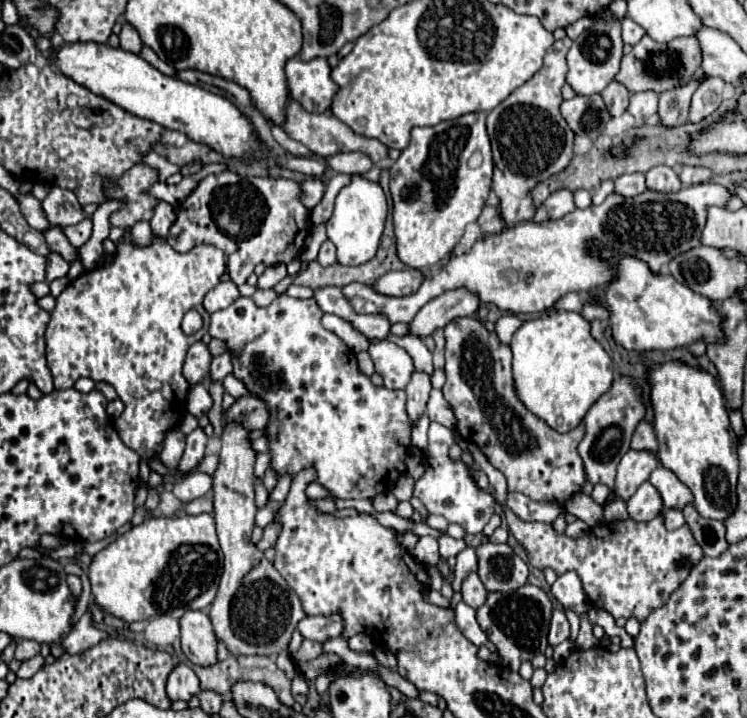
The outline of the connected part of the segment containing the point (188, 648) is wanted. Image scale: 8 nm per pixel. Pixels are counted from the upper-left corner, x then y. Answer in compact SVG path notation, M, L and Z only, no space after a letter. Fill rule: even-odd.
M187 611L181 619L181 649L185 657L201 667L209 667L217 663L217 637L213 633L213 625L203 611Z

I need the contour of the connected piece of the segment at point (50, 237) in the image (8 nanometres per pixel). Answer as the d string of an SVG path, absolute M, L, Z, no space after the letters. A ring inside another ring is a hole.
M49 227L49 229L45 229L43 237L45 237L45 241L47 241L49 249L51 249L51 251L55 251L55 253L59 253L59 255L63 255L63 259L65 259L65 261L69 261L69 263L71 263L71 261L79 259L77 249L69 243L69 239L63 235L63 231L61 231L59 227Z

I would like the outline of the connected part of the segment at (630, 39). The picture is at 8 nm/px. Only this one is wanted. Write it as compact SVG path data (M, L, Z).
M629 17L623 19L623 41L627 45L635 45L641 37L645 35L645 29L641 25L637 25L635 21L631 21Z

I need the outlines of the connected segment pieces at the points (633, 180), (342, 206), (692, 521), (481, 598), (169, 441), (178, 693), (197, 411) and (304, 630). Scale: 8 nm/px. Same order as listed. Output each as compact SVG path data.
M625 173L615 179L615 193L623 197L635 197L643 193L645 187L645 175L643 173Z
M351 173L349 185L341 187L335 199L335 209L327 221L327 239L337 247L337 261L341 265L361 265L375 257L379 239L387 217L387 201L379 183L365 179L359 173Z
M693 505L683 507L685 523L691 527L697 543L701 545L703 553L709 557L717 557L727 551L729 543L725 539L725 525L723 521L713 521L713 519L703 519Z
M469 573L461 585L461 595L463 595L463 601L467 605L471 605L473 609L477 609L481 603L485 603L485 597L487 597L487 591L485 591L485 585L481 583L481 579L477 577L477 573Z
M173 429L167 433L167 437L163 441L163 451L159 457L169 469L177 469L177 463L183 455L183 449L185 449L185 435L179 429Z
M177 663L173 667L173 671L169 673L169 679L165 683L165 689L167 689L167 695L171 701L189 701L193 695L197 695L201 689L199 689L199 679L197 675L193 673L191 667L183 665L183 663Z
M203 383L193 385L187 395L187 411L199 419L201 415L207 415L211 405L213 405L213 399L211 399L209 391L203 387Z
M315 615L315 617L305 617L299 623L299 631L305 639L323 643L327 639L335 639L343 631L341 615Z

